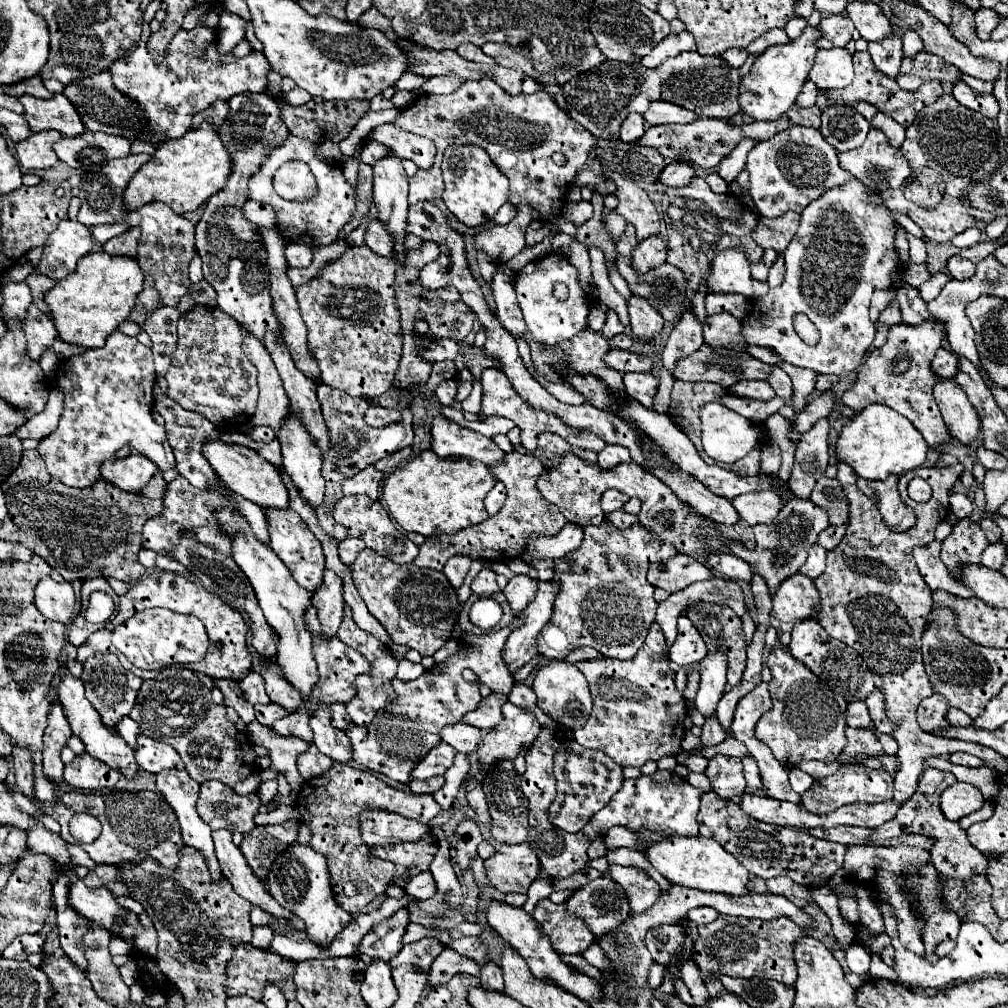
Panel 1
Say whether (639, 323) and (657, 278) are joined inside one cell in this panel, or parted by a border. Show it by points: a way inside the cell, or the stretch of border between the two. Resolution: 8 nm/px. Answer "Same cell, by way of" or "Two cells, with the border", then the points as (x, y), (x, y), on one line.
Two cells, with the border (633, 294), (647, 299), (648, 303), (660, 312), (665, 321)

